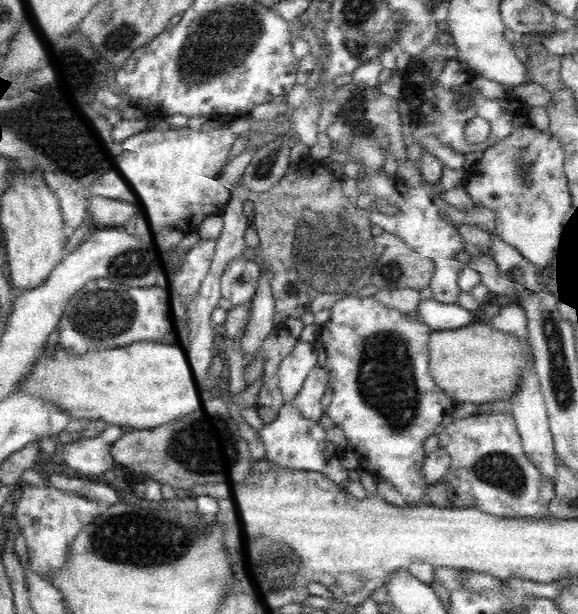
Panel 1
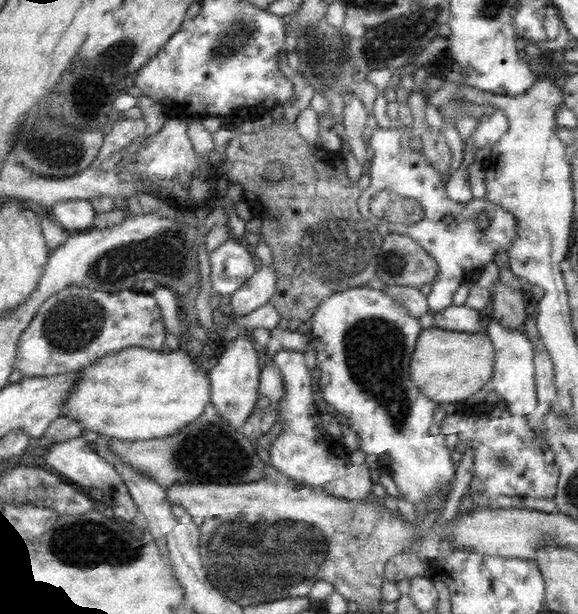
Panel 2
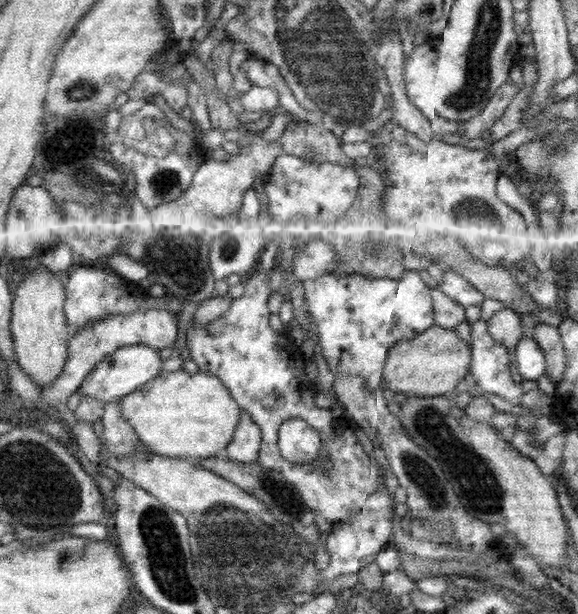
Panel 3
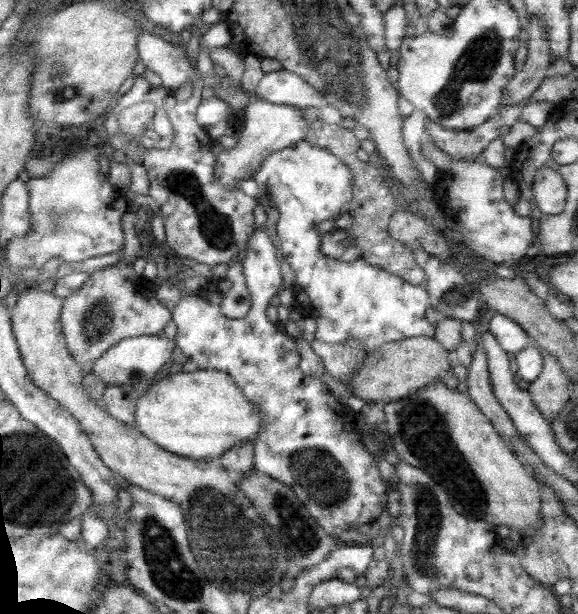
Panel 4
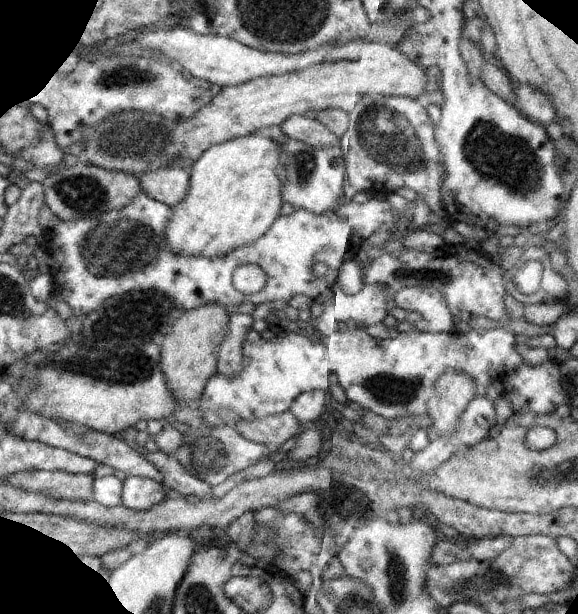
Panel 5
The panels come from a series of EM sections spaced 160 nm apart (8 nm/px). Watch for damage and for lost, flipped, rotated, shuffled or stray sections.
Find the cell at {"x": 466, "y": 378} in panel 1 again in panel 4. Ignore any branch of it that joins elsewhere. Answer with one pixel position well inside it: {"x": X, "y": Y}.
{"x": 397, "y": 370}

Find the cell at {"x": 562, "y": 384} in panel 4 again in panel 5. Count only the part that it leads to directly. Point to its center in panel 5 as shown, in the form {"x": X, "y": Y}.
{"x": 58, "y": 483}

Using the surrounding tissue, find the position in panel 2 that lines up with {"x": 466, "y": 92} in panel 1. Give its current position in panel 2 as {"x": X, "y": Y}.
{"x": 471, "y": 95}

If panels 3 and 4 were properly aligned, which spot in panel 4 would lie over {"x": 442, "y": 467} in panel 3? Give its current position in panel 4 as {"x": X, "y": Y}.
{"x": 436, "y": 474}

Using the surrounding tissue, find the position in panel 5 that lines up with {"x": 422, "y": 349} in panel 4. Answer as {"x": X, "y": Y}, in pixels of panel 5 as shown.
{"x": 181, "y": 406}

